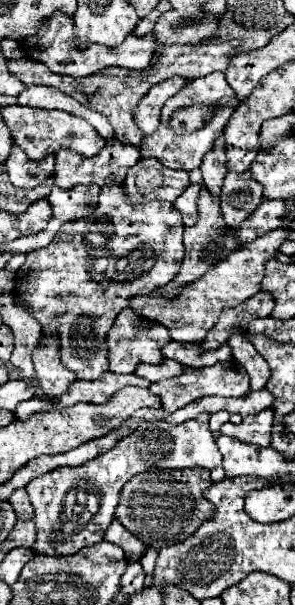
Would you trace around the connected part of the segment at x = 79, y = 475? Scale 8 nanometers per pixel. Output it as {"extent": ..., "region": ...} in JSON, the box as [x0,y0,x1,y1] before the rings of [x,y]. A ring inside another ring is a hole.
{"extent":[26,414,222,556],"region":[[[200,414],[194,420],[186,420],[182,424],[170,424],[166,420],[154,420],[154,422],[142,422],[138,426],[138,430],[134,430],[132,434],[124,436],[122,440],[118,440],[118,444],[108,450],[106,454],[100,454],[98,458],[78,466],[78,468],[58,468],[52,472],[46,472],[34,480],[30,480],[26,484],[26,492],[30,496],[30,502],[34,506],[34,524],[36,524],[36,544],[34,544],[34,552],[36,554],[44,554],[44,556],[66,556],[66,554],[74,554],[86,546],[92,546],[96,542],[102,542],[104,532],[108,530],[110,522],[114,520],[114,512],[118,506],[118,498],[120,498],[120,490],[126,484],[126,480],[130,480],[132,476],[146,472],[148,468],[206,468],[212,470],[216,466],[222,464],[222,454],[216,446],[216,438],[208,426],[208,416]]]}

